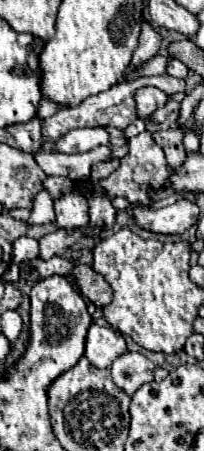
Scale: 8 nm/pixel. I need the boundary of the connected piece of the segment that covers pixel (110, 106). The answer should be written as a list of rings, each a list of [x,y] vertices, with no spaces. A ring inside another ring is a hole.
[[[160,75],[160,77],[138,77],[136,81],[130,83],[120,83],[116,87],[110,87],[108,91],[100,93],[100,95],[92,95],[88,99],[84,99],[84,103],[80,103],[80,107],[64,107],[58,113],[54,113],[48,119],[42,119],[42,141],[48,143],[56,143],[56,139],[60,139],[60,135],[66,135],[70,129],[76,127],[94,127],[94,125],[104,125],[104,127],[118,127],[118,129],[126,129],[130,123],[136,120],[136,103],[134,103],[134,91],[140,87],[158,87],[164,93],[184,93],[186,91],[186,83],[184,79],[176,79],[170,75]]]

